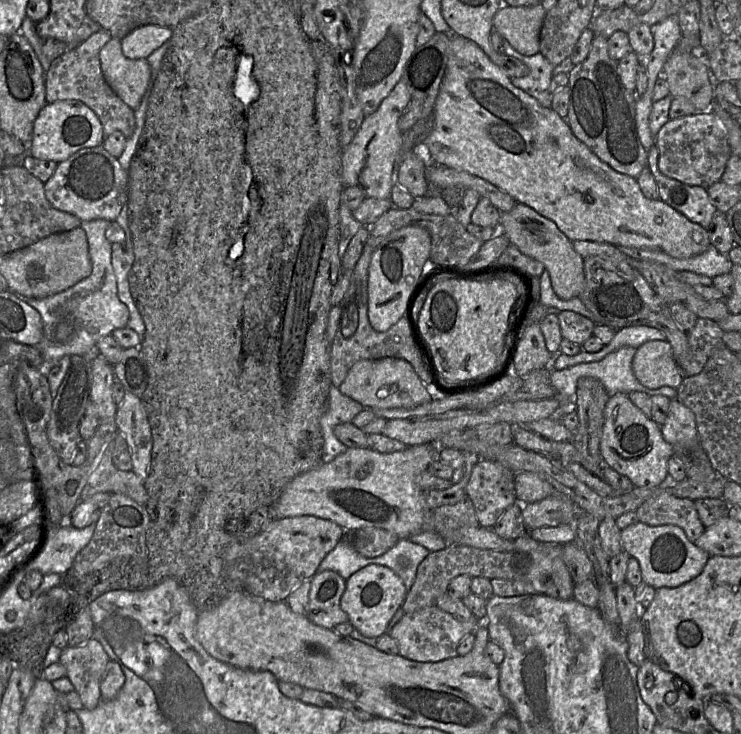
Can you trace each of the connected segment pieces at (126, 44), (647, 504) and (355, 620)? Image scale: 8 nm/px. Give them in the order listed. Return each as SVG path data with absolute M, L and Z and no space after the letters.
M144 25L134 29L120 40L122 53L129 59L146 59L153 51L169 42L172 28Z
M657 491L637 508L636 514L638 521L650 526L672 524L680 527L693 543L705 530L694 500L678 498L666 491Z
M370 564L346 580L346 590L340 604L356 630L368 638L378 639L387 633L388 625L395 613L402 608L407 593L403 581L393 570Z

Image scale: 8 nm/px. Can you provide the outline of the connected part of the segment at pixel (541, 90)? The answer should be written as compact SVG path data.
M511 46L505 49L505 54L517 58L529 68L528 75L512 78L512 84L534 97L541 106L551 108L553 93L550 91L550 85L555 66L540 52L526 56Z

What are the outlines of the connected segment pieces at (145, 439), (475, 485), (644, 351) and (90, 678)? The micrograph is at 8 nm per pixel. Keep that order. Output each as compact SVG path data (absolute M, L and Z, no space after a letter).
M126 391L122 402L117 405L115 421L130 449L133 471L144 482L151 469L153 438L141 399Z
M479 460L466 488L480 526L493 529L508 508L517 502L514 476L500 463Z
M649 340L637 346L631 368L639 383L652 390L662 387L677 390L683 380L671 346L664 340Z
M94 637L77 647L61 650L59 663L66 668L67 678L79 694L84 708L95 709L101 702L100 681L110 660L101 643Z

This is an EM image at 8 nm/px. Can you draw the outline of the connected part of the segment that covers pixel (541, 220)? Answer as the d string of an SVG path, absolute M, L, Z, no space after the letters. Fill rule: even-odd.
M517 203L510 211L502 213L498 226L511 245L517 247L519 251L526 256L529 256L544 265L549 273L552 288L560 299L568 300L578 297L581 294L585 285L583 258L574 250L572 241L567 238L552 220L545 218L525 204Z

